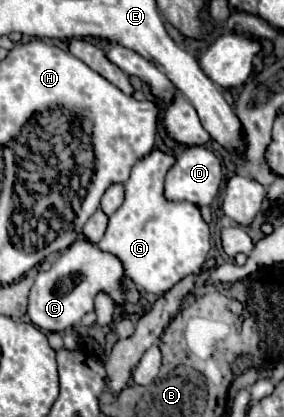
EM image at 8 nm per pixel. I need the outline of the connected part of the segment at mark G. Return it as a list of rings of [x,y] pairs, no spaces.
[[[154,149],[132,167],[130,179],[124,183],[126,199],[120,205],[120,209],[110,217],[106,235],[98,243],[100,251],[108,251],[110,255],[116,255],[124,263],[124,273],[128,279],[132,279],[144,291],[154,295],[162,295],[186,275],[198,273],[210,251],[210,229],[204,223],[198,207],[188,201],[170,201],[164,197],[164,177],[172,167],[172,163],[176,163],[174,155]]]

